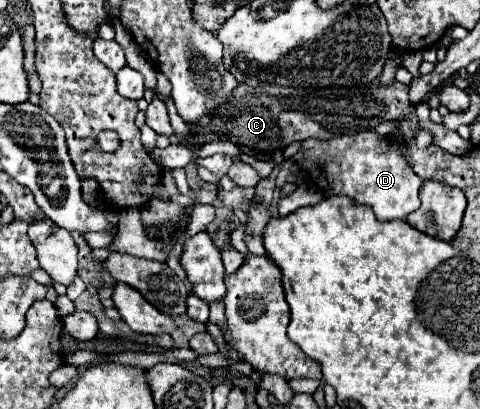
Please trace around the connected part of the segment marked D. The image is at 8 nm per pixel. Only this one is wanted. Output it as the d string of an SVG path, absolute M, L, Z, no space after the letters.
M362 130L353 136L339 136L333 140L309 138L293 156L295 162L309 172L311 180L327 194L349 196L359 204L373 208L377 220L405 220L419 208L419 188L423 180L401 158L402 138L391 141L371 130Z

